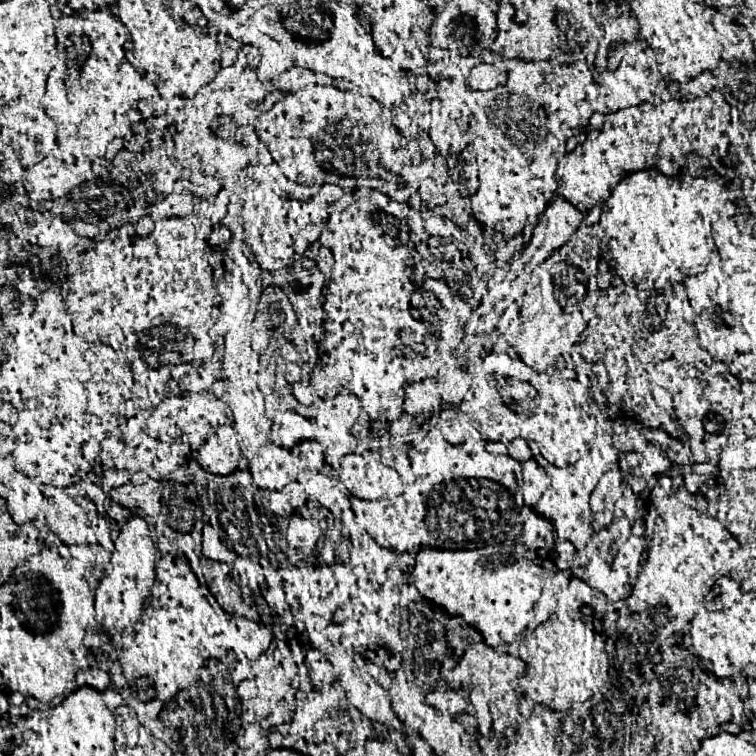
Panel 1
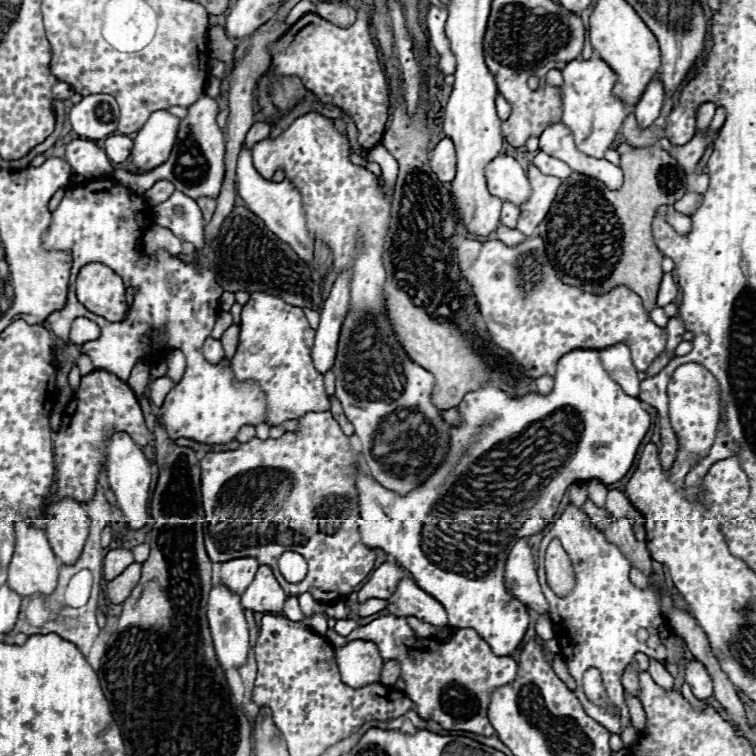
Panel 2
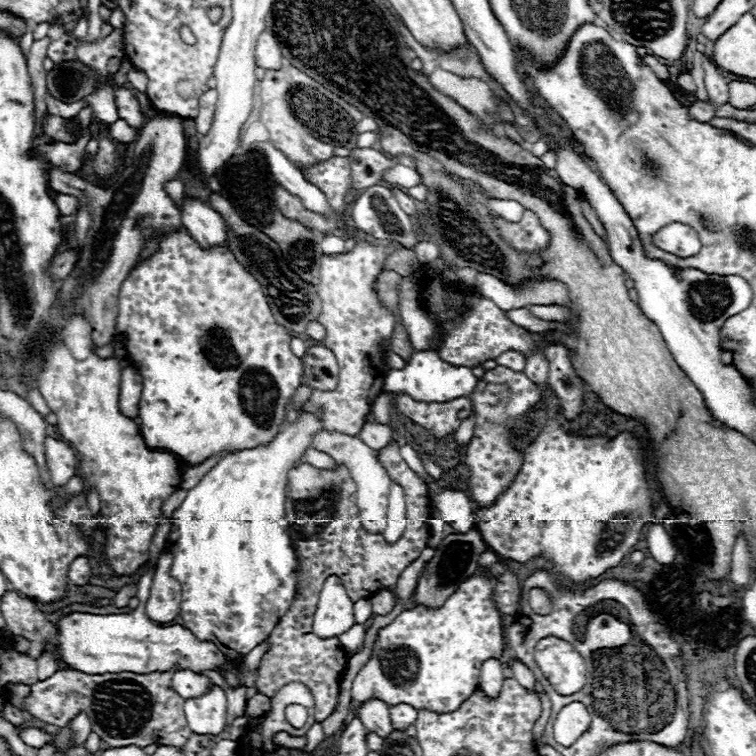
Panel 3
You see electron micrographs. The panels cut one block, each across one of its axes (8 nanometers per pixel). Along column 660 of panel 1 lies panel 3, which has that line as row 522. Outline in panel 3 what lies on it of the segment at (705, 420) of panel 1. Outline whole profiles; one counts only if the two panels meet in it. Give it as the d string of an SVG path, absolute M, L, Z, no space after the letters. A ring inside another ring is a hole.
M322 430L320 434L314 436L312 448L326 452L332 456L338 464L344 464L356 482L356 506L360 512L360 522L368 532L384 532L386 530L386 508L388 508L388 494L390 494L390 476L384 470L384 466L376 460L374 450L366 446L358 436L348 436L348 434L330 434L328 430Z

